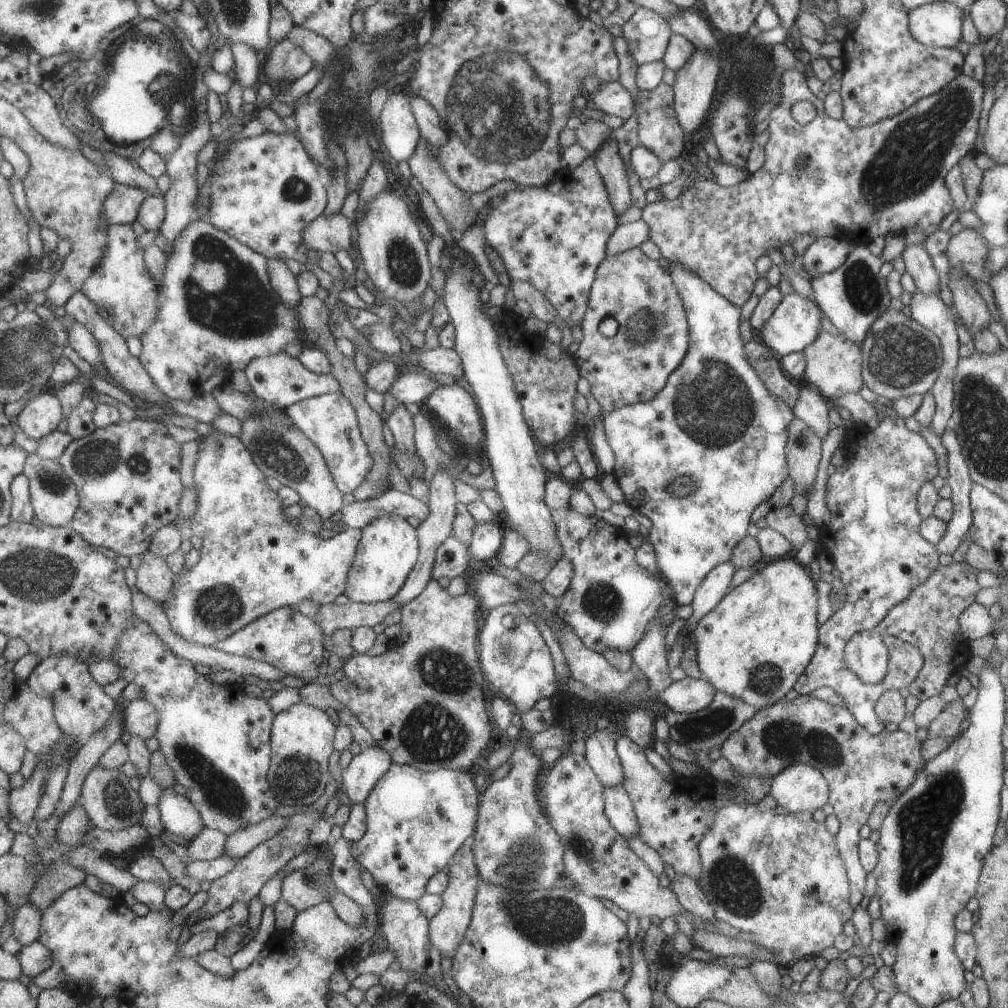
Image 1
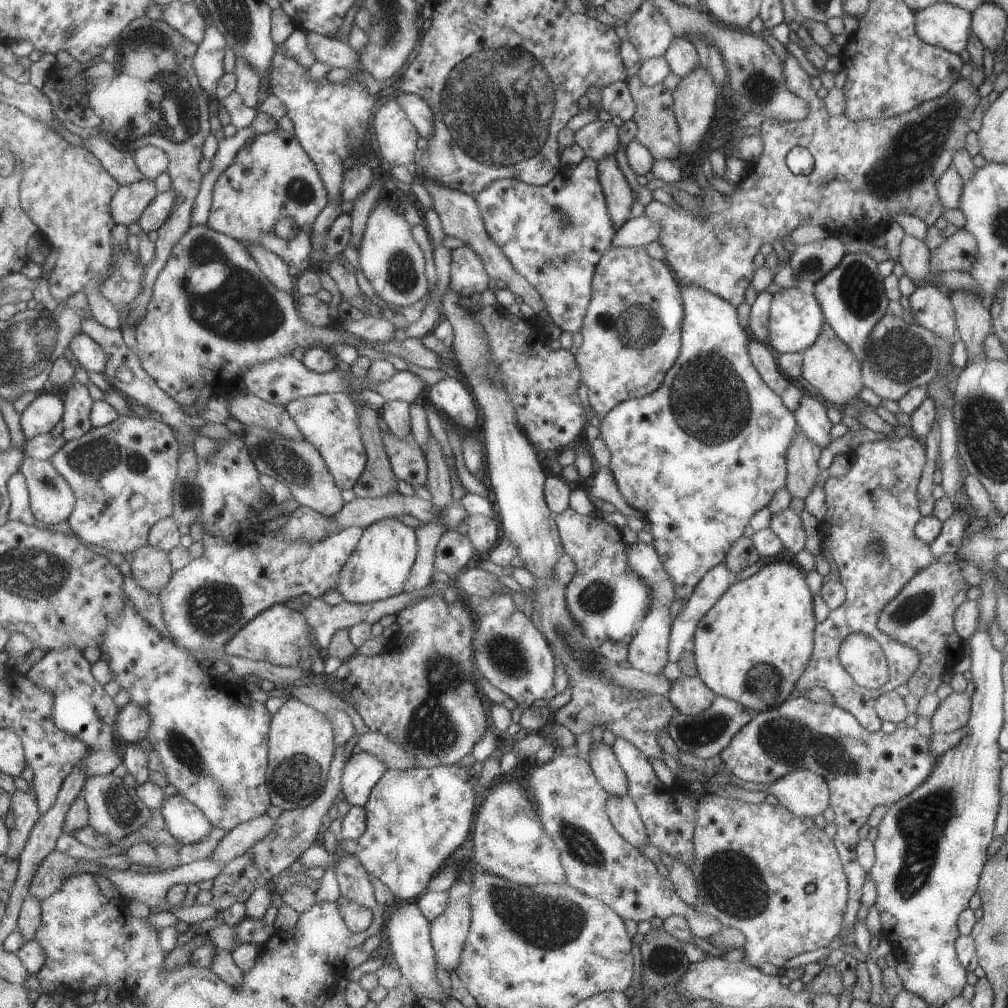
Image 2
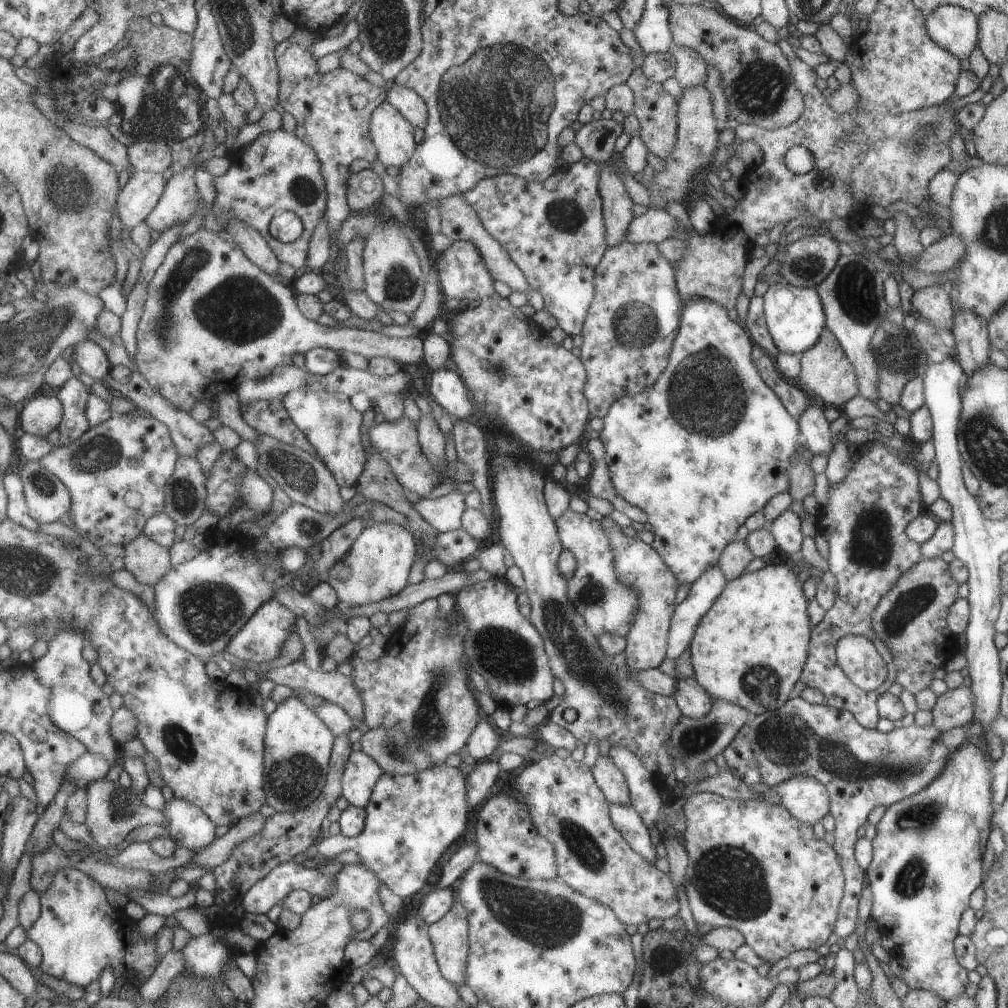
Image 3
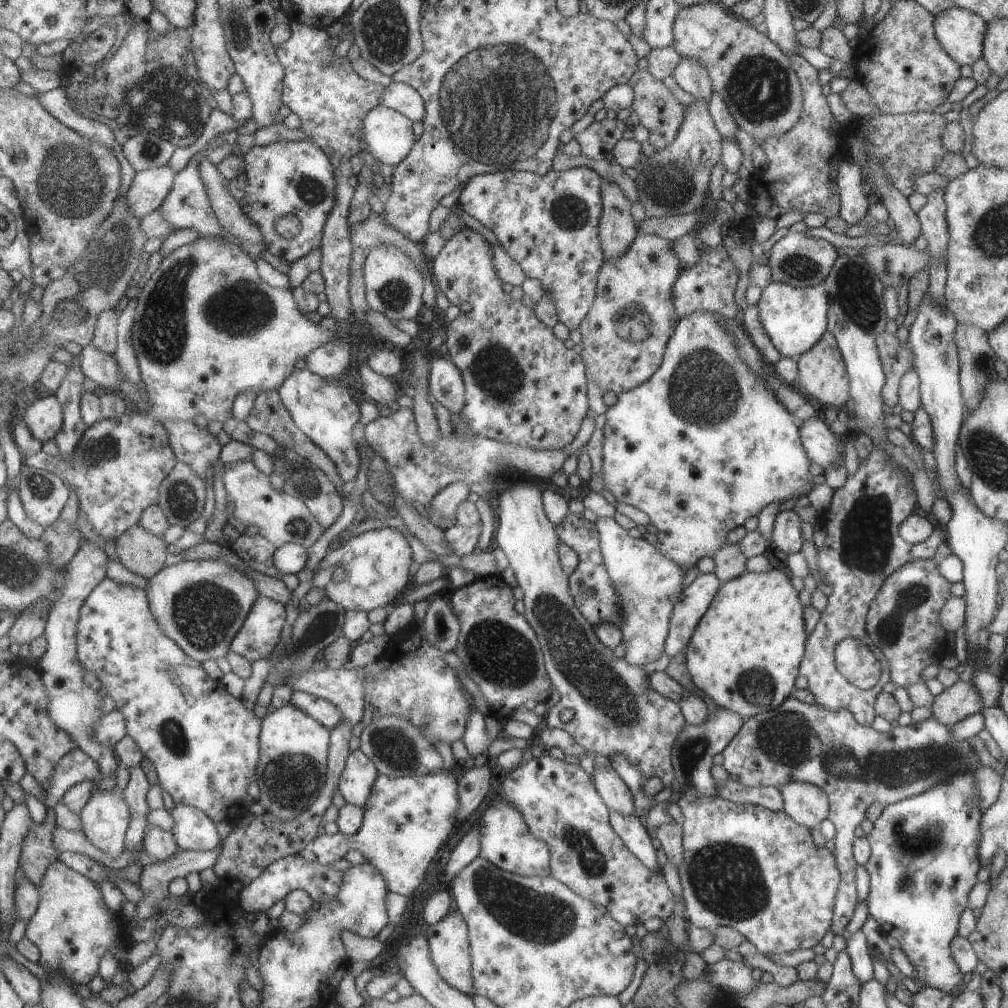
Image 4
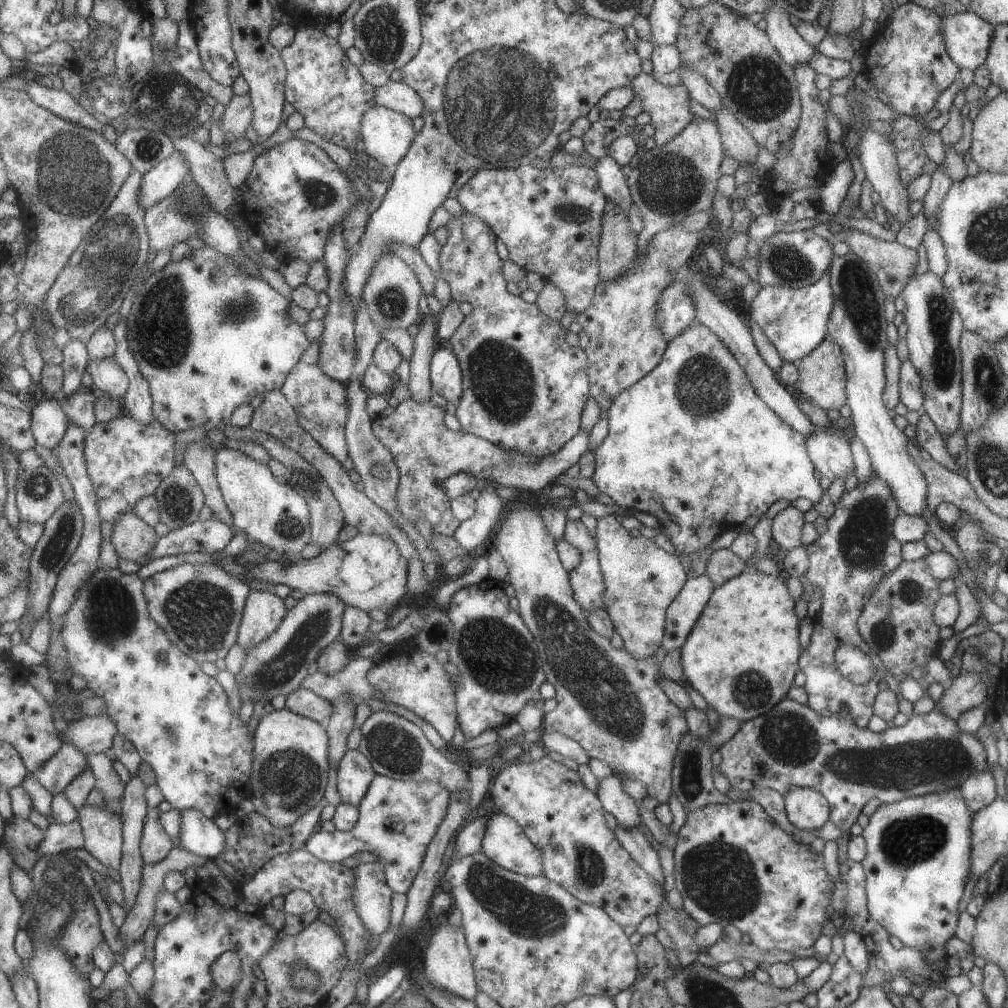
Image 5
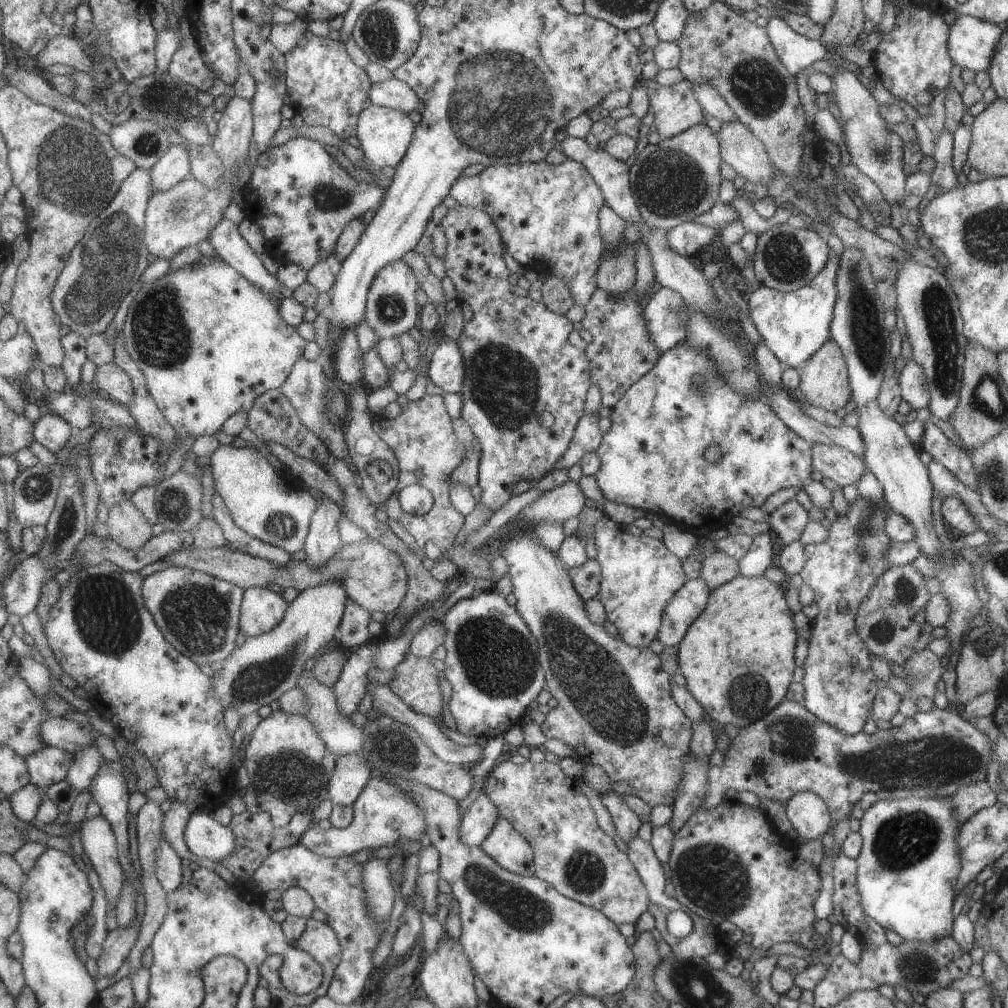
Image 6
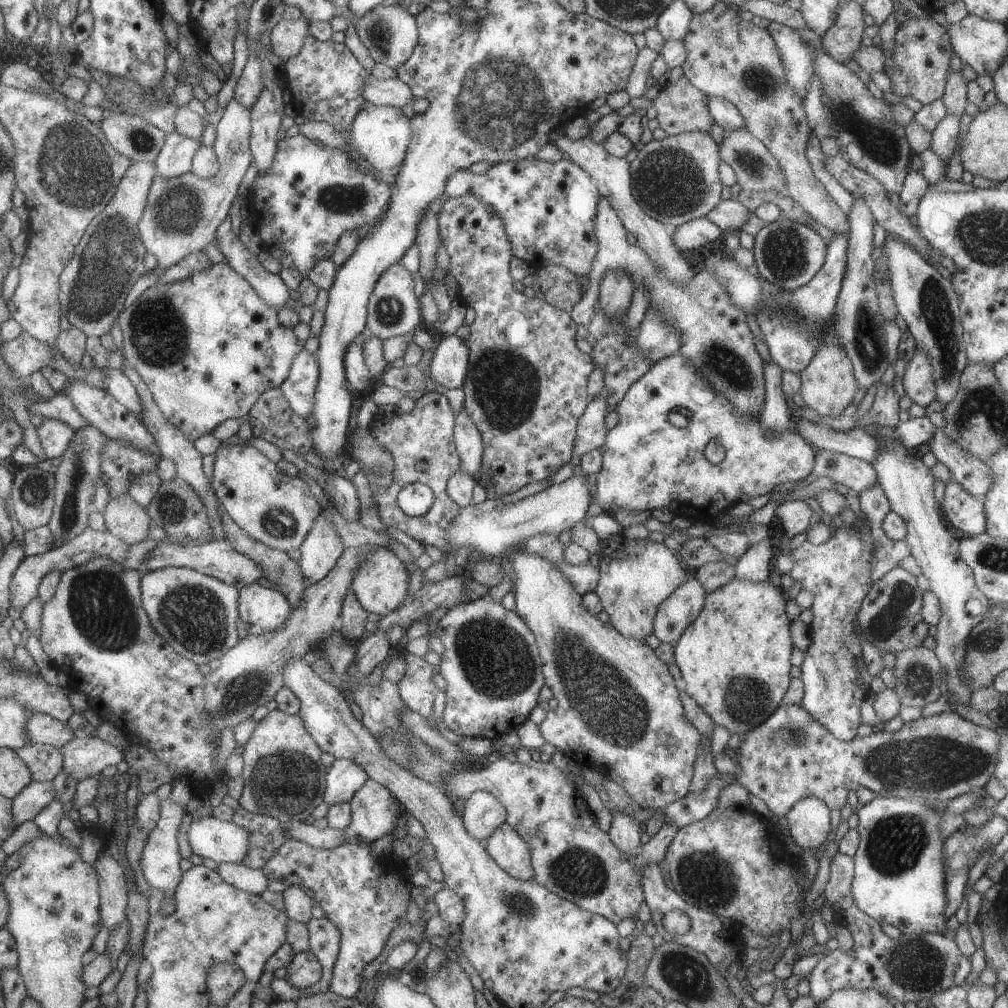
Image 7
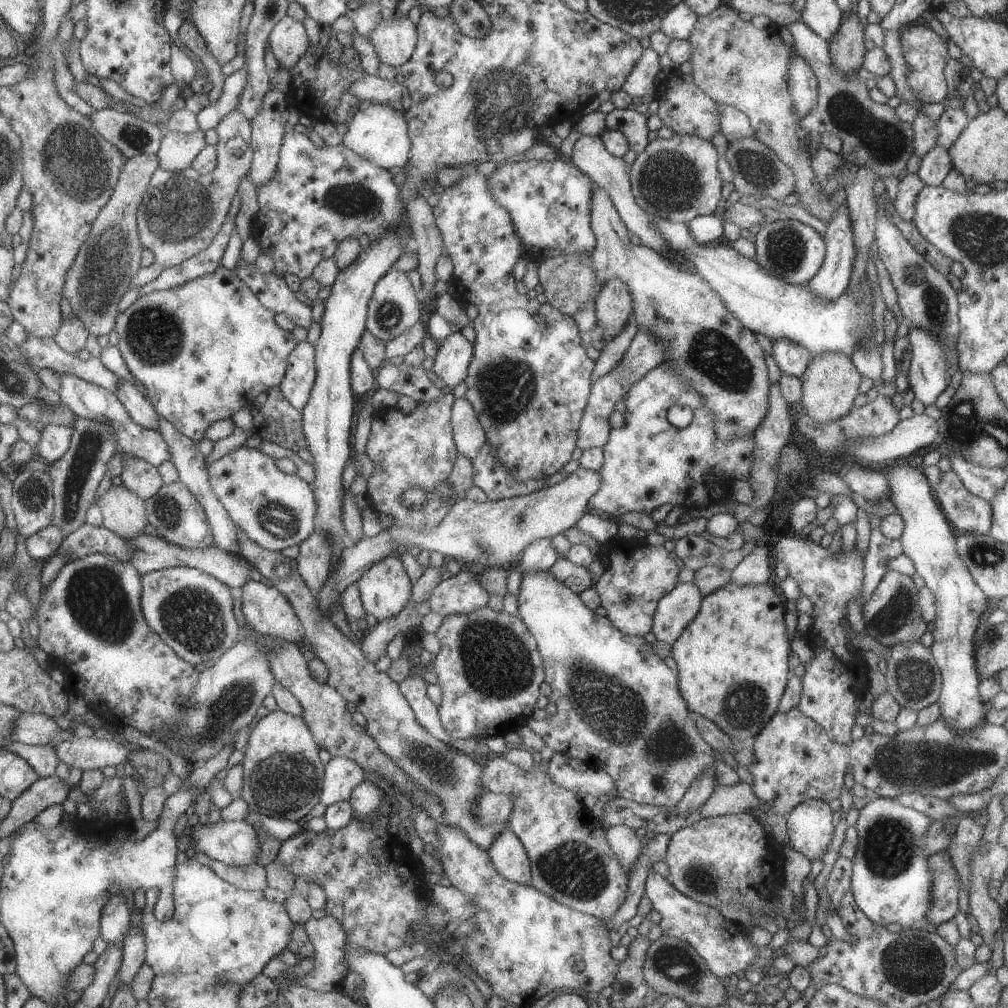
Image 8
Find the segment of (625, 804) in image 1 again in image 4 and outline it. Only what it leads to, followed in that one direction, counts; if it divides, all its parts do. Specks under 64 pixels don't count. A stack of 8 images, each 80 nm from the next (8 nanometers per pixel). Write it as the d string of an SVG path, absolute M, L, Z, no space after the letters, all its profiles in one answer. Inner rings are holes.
M610 810L608 820L615 834L623 841L633 856L636 856L648 869L661 872L655 861L655 850L651 839L637 814L624 815Z

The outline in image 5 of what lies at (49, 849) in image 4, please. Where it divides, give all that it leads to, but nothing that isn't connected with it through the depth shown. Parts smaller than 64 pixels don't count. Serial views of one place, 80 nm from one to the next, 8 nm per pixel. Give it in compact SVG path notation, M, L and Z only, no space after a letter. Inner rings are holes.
M13 816L6 825L4 842L16 858L16 866L33 872L39 862L40 844L50 835L50 829L39 828L29 819Z

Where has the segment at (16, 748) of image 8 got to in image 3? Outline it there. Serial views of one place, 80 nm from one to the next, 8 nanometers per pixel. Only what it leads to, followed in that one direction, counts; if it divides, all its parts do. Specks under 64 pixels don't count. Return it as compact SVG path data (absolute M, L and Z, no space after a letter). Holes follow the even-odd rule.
M87 751L75 763L69 765L68 776L73 779L78 786L87 787L90 782L104 779L112 764L103 756Z

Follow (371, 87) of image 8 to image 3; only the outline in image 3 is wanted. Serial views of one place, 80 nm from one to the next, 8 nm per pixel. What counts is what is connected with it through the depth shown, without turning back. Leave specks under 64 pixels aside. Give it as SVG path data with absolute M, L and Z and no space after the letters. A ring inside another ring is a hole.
M393 84L386 88L387 101L411 126L424 130L427 124L426 104L423 99L408 88Z

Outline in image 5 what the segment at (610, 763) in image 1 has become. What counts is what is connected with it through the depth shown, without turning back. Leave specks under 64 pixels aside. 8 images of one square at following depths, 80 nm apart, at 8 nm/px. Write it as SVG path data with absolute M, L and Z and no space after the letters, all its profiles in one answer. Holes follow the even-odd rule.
M613 772L598 779L596 795L603 810L611 814L617 823L625 828L635 827L640 818L637 812L638 801L623 790L621 781Z

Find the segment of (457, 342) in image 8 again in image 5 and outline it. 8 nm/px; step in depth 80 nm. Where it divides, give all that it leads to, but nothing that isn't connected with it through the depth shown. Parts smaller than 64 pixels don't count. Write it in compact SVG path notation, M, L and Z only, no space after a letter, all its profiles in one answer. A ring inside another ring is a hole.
M439 345L430 358L430 391L457 404L462 395L462 374L455 355L445 345Z

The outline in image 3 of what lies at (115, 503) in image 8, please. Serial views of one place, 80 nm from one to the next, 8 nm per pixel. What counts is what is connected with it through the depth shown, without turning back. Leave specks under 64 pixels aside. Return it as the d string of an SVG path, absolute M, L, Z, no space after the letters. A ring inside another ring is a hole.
M143 534L125 548L125 568L143 584L156 586L172 566L170 548Z

